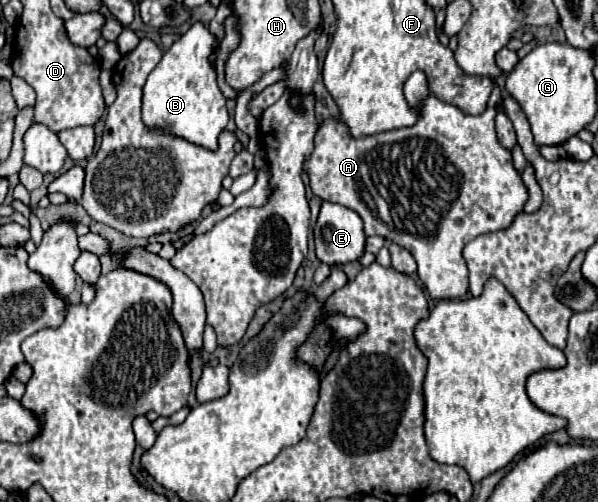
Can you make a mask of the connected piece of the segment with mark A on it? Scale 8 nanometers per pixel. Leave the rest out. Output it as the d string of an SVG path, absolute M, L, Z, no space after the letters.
M414 71L404 83L404 95L408 103L411 105L419 105L421 107L421 117L419 121L413 125L413 127L405 127L405 129L393 129L393 131L385 131L385 133L377 133L377 135L369 135L369 137L361 137L361 139L351 139L349 137L349 131L345 127L345 123L341 121L335 121L335 119L327 119L317 135L315 135L315 149L309 157L309 161L305 163L305 171L309 173L309 179L311 179L311 189L315 195L319 195L321 199L325 201L333 201L333 203L339 203L343 207L349 207L353 209L355 213L359 213L359 217L363 219L365 223L365 235L381 235L385 237L387 241L393 241L401 247L405 247L417 261L417 275L419 279L423 281L427 293L433 297L433 299L441 299L441 297L449 297L449 299L459 299L467 293L467 265L463 263L463 247L465 243L469 243L471 239L475 239L477 235L483 235L483 233L491 233L491 231L499 231L503 227L509 227L511 225L511 219L521 213L525 201L527 201L527 189L521 181L521 175L513 169L513 161L511 161L511 153L507 149L503 149L497 141L497 135L495 135L495 116L496 109L487 107L482 115L472 116L463 113L459 108L454 105L445 103L437 99L434 95L429 93L427 79L425 74L420 71Z

